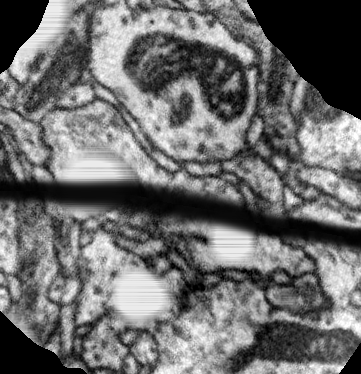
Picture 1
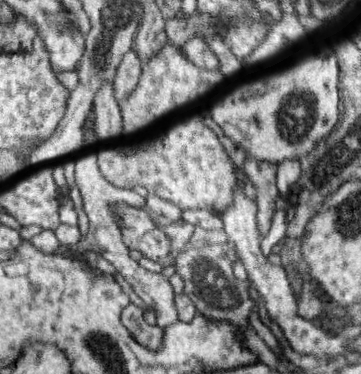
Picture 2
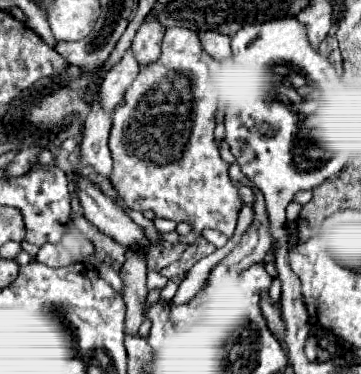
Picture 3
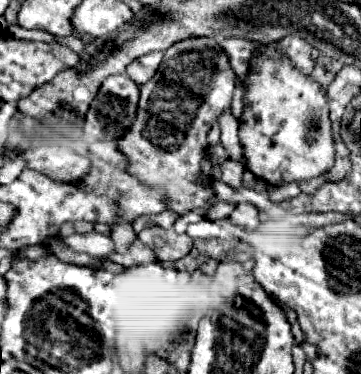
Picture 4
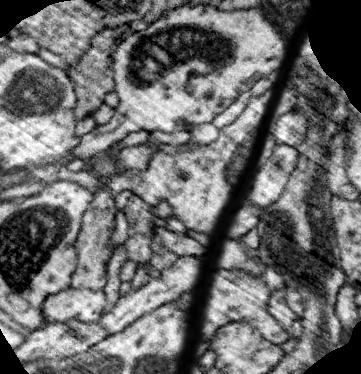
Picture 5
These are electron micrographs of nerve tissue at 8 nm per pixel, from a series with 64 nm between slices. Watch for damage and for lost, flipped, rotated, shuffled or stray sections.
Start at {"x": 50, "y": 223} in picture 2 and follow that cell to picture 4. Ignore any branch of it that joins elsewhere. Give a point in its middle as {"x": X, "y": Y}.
{"x": 108, "y": 194}

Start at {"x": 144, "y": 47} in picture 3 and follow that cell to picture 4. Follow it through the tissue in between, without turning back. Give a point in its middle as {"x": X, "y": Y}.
{"x": 141, "y": 71}

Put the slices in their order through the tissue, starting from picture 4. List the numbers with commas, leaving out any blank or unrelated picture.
4, 5, 3, 1, 2

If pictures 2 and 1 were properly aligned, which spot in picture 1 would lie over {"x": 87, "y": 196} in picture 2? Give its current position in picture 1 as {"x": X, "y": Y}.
{"x": 154, "y": 230}

